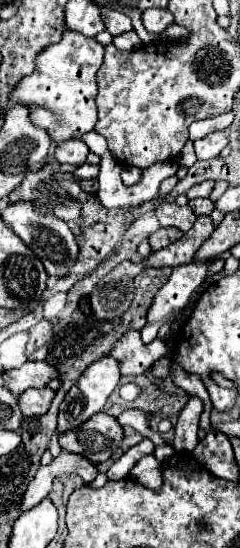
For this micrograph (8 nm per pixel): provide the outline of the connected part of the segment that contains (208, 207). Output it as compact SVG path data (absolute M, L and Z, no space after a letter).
M195 198L195 200L189 200L189 208L195 212L195 216L209 216L215 206L209 198Z

